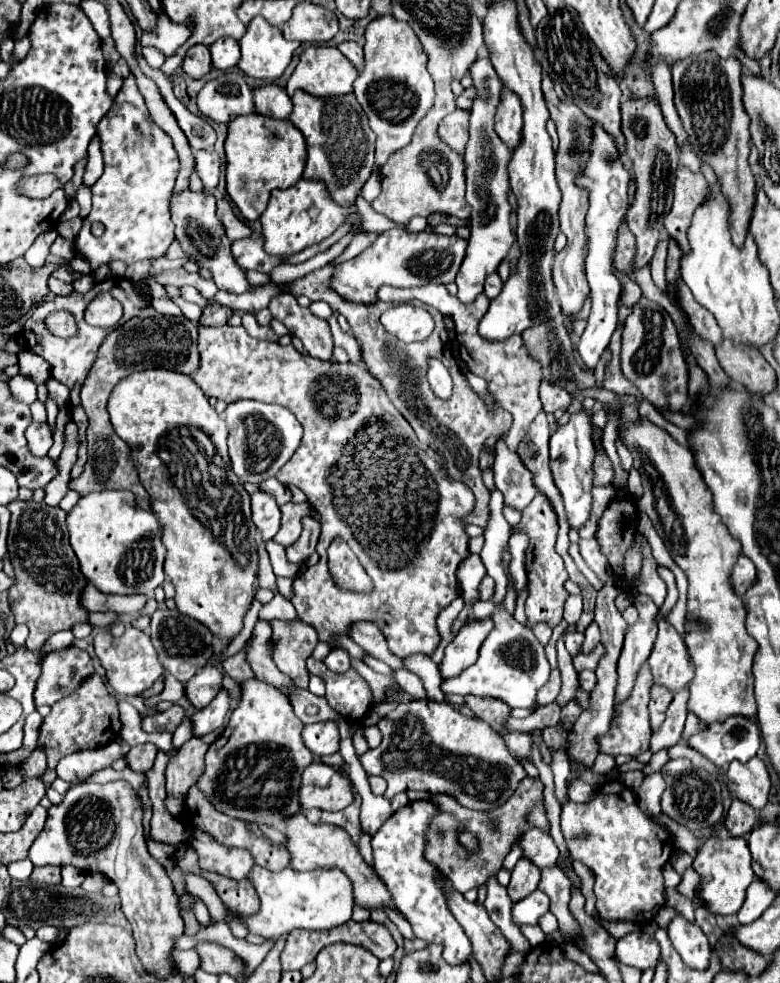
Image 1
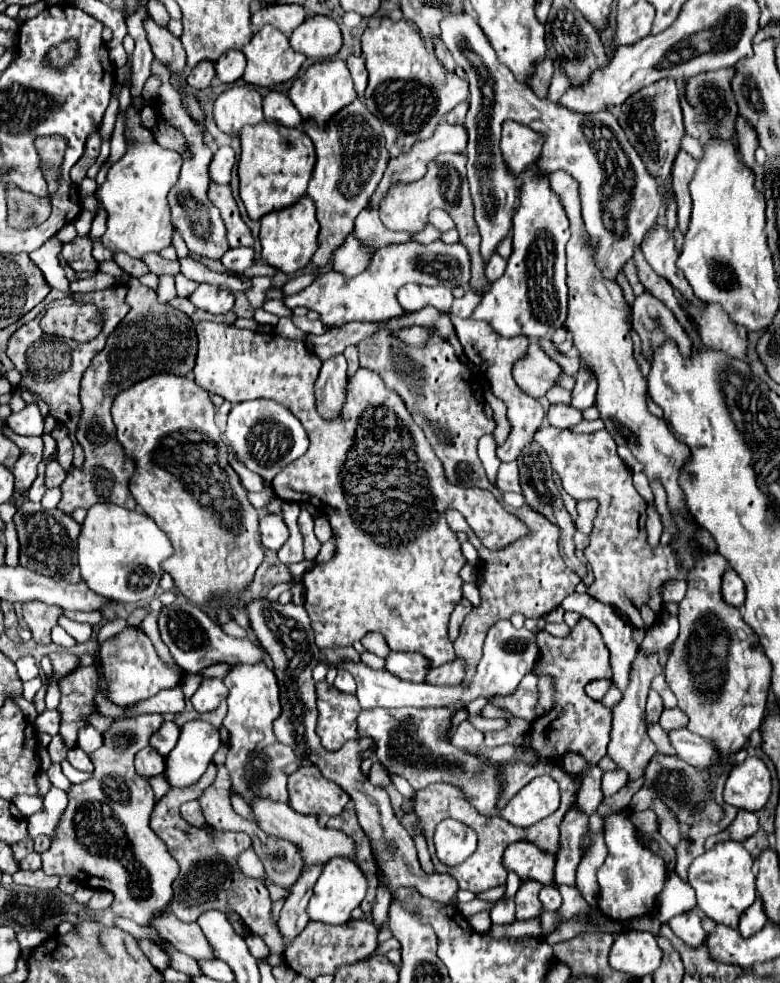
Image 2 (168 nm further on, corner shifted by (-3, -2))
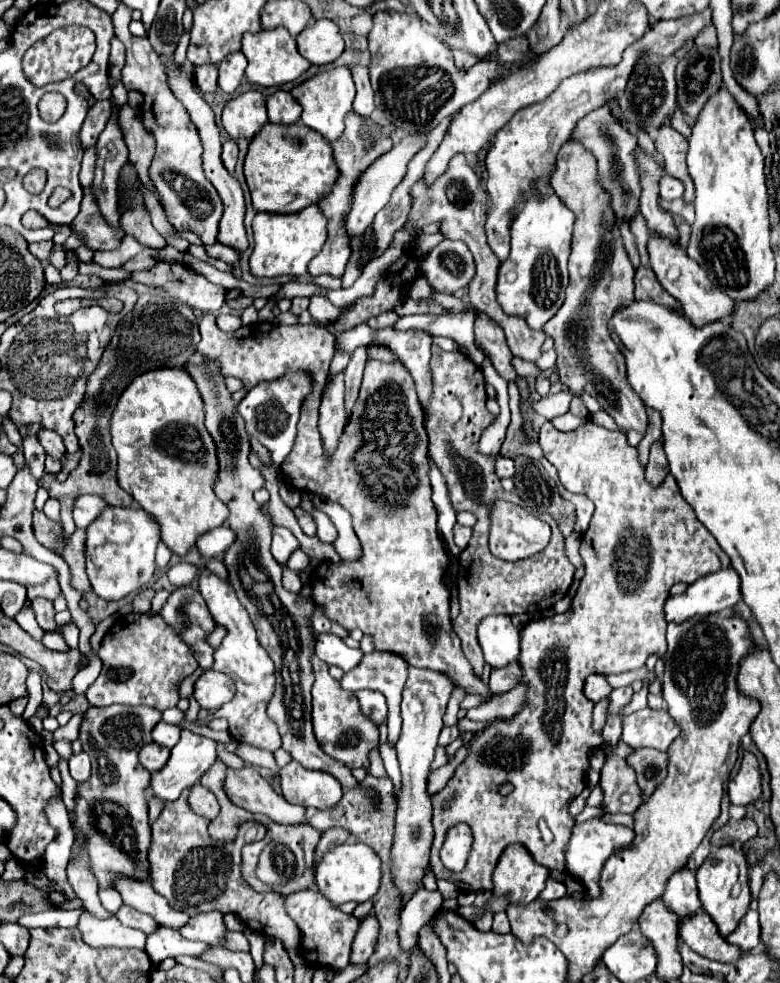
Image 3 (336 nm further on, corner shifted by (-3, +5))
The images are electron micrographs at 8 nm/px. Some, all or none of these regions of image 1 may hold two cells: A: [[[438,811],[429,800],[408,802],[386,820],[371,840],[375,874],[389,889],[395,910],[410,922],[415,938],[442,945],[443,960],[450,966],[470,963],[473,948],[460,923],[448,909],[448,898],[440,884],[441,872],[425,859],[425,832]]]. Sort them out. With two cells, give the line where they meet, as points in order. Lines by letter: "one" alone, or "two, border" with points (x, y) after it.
A: one

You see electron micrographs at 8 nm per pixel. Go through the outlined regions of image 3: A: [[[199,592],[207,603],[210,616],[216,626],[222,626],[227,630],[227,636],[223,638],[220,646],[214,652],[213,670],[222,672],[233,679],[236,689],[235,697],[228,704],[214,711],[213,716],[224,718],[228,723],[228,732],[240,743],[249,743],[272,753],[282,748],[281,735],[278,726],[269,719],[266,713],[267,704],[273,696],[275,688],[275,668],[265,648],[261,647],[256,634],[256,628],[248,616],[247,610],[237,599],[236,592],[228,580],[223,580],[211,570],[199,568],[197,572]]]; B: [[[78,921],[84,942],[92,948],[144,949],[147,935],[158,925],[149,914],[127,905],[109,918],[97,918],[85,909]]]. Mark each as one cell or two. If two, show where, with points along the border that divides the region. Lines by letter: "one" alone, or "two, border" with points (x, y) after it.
A: one
B: two, border (116, 915), (123, 924), (138, 928), (146, 935)

